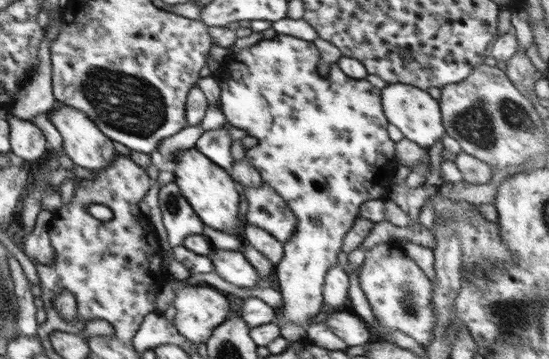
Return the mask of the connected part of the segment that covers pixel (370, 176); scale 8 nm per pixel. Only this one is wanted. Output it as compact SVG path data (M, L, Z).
M276 34L273 38L260 40L253 46L240 49L237 52L230 51L222 64L224 67L230 68L232 73L231 77L226 77L219 84L221 87L221 108L226 116L228 125L231 124L234 127L238 127L238 129L244 129L244 131L247 131L248 136L255 137L258 140L254 147L245 150L245 158L258 170L261 181L269 184L284 199L284 202L288 204L292 214L298 221L297 229L292 234L292 237L283 244L282 260L275 265L280 293L284 300L284 305L278 313L275 313L275 323L278 325L290 323L290 325L307 327L312 323L312 318L315 318L321 312L322 303L324 303L323 287L327 271L343 259L342 247L346 233L350 231L352 225L359 218L359 210L362 204L372 200L368 189L373 184L380 186L382 181L386 181L389 184L394 175L395 167L398 165L395 154L395 142L386 133L389 121L383 112L381 90L374 87L366 78L352 79L348 77L336 62L324 64L320 57L320 52L314 46L314 42L307 42L284 34Z

